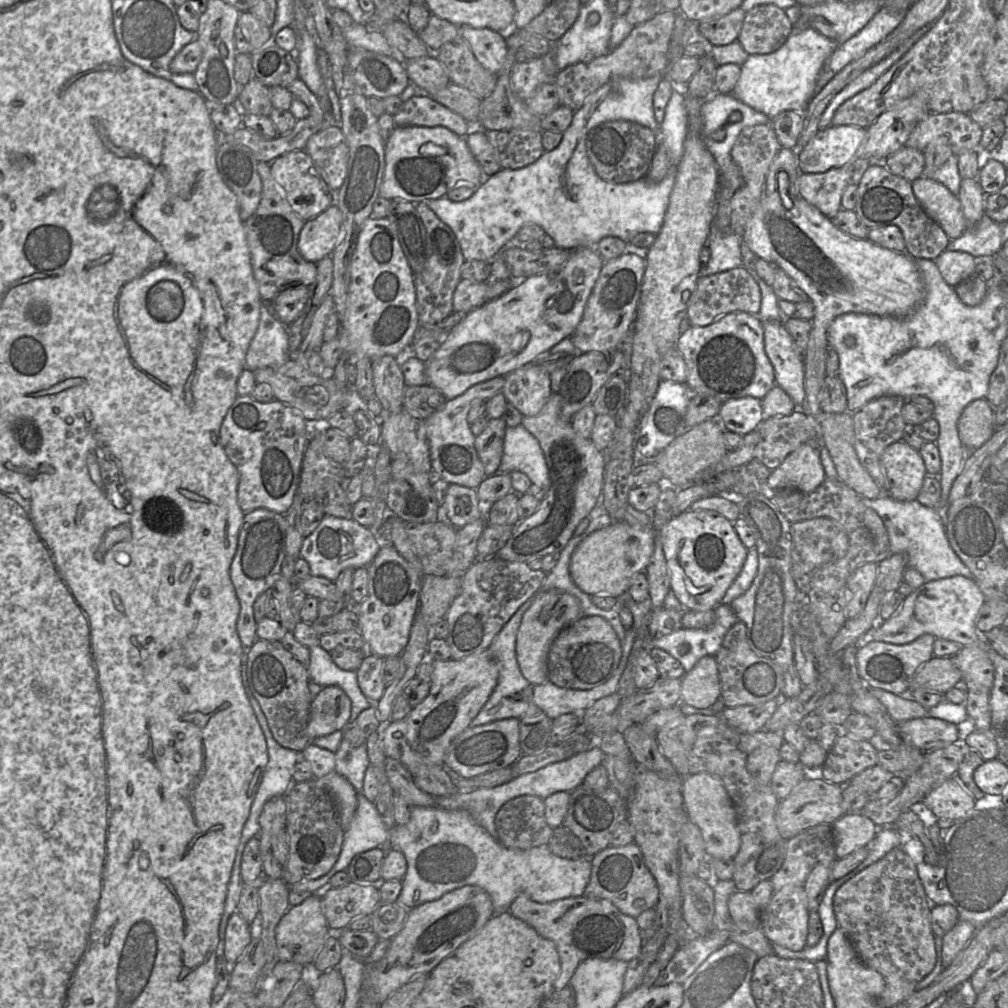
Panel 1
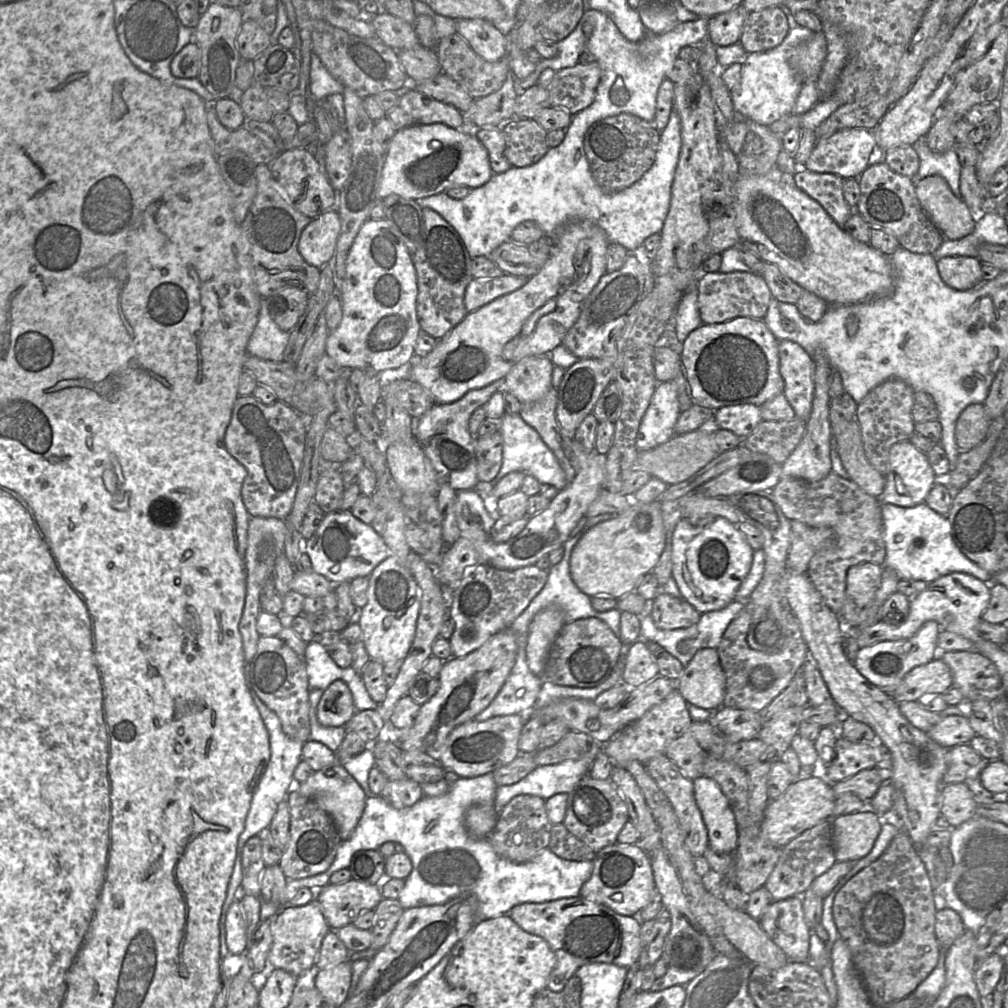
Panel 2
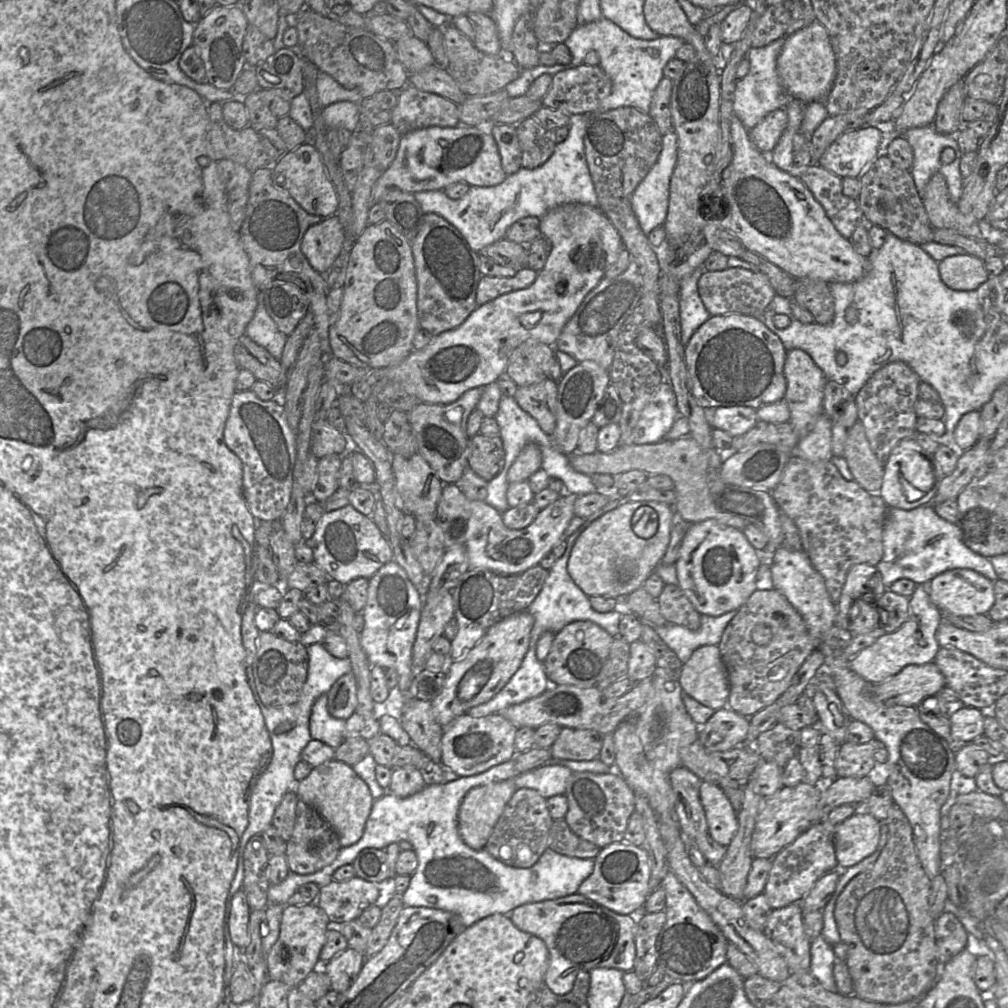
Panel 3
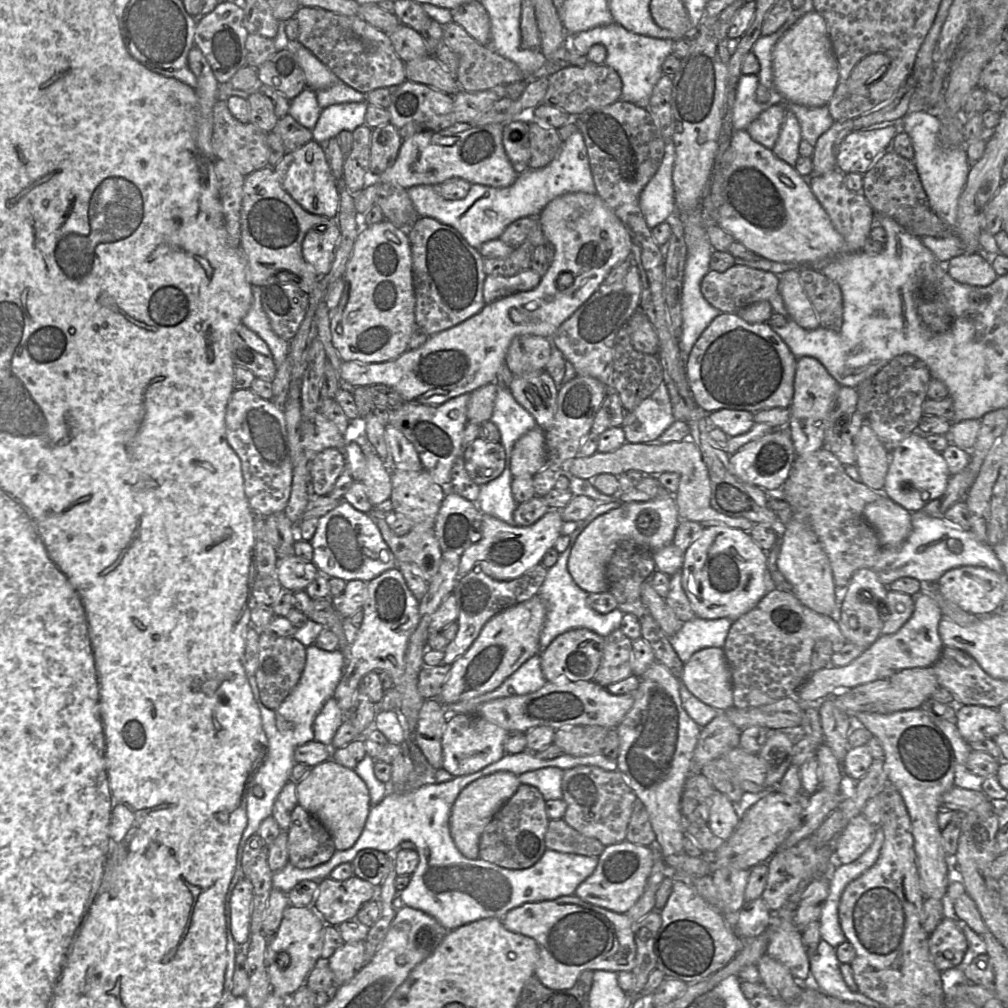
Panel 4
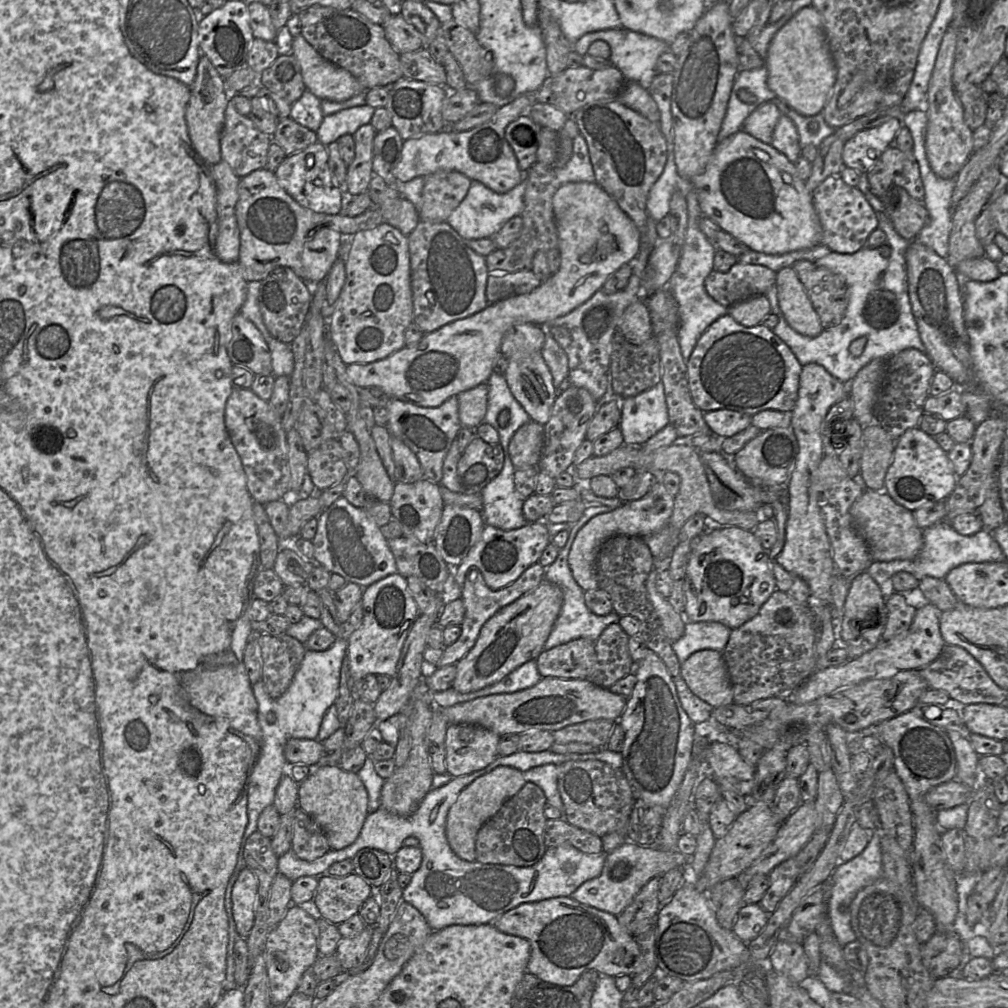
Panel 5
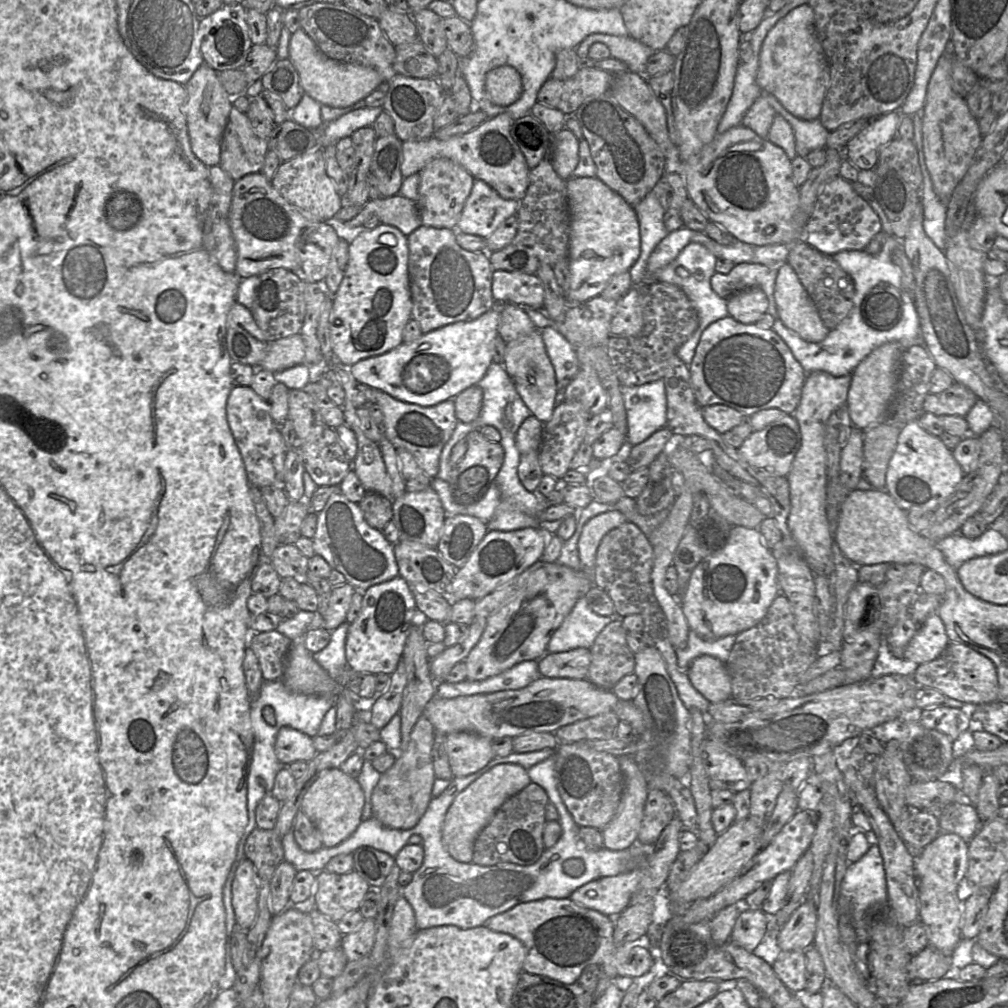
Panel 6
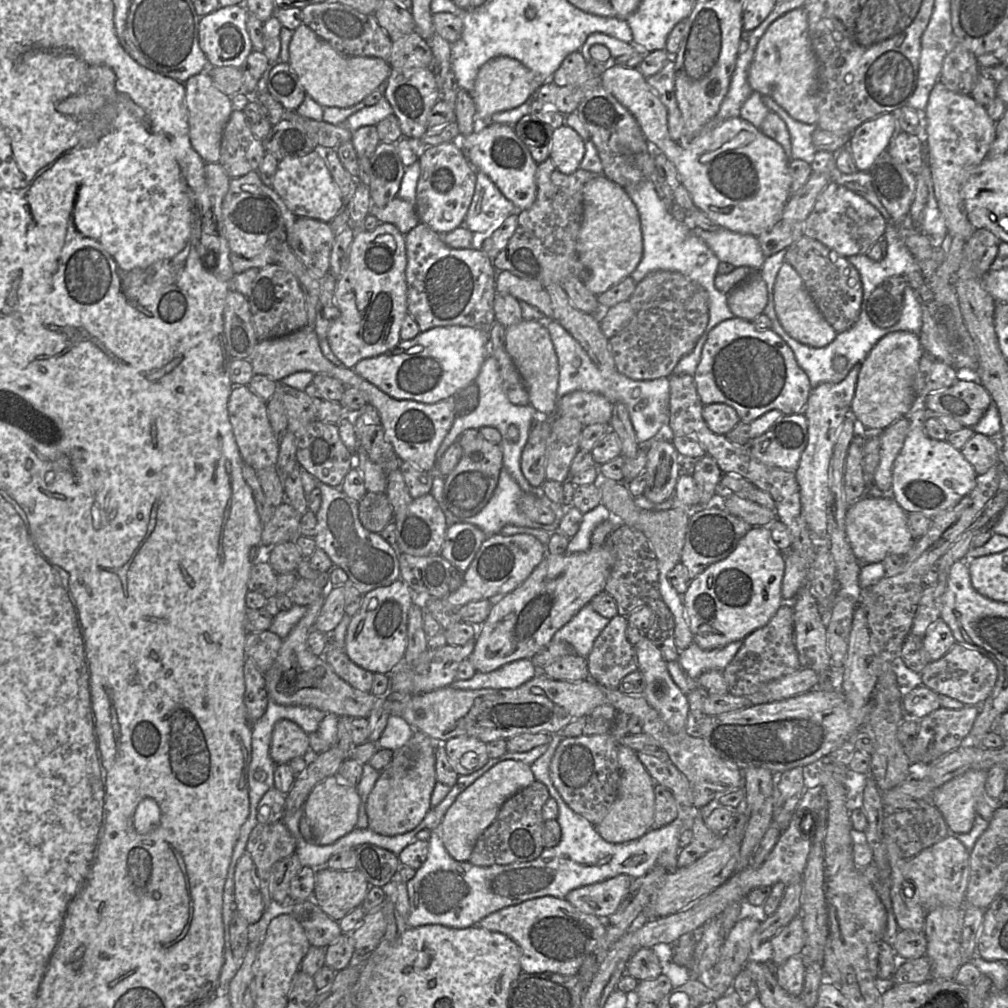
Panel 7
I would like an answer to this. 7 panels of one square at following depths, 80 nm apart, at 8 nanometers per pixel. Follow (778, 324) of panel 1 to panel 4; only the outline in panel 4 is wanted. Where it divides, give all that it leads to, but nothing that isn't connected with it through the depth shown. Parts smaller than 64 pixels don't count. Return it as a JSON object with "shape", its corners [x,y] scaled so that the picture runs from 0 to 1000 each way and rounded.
{"shape":[[[803,353],[791,356],[788,391],[781,422],[790,453],[802,452],[817,442],[817,416],[833,383],[811,356]]]}

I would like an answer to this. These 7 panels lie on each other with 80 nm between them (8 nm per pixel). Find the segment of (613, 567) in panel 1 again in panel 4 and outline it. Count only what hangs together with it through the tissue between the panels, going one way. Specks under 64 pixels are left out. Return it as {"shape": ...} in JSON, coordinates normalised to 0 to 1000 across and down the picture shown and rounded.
{"shape":[[[669,491],[640,498],[619,498],[590,514],[574,530],[563,554],[563,566],[570,578],[583,589],[601,587],[601,564],[615,541],[628,541],[648,549],[668,539],[674,517]]]}

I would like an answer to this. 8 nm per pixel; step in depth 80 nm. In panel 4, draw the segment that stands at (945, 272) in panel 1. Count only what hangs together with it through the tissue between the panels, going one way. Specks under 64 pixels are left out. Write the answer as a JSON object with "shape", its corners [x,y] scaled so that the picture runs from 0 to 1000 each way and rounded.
{"shape":[[[974,250],[955,251],[937,263],[940,273],[953,282],[979,284],[990,275],[982,256]]]}

